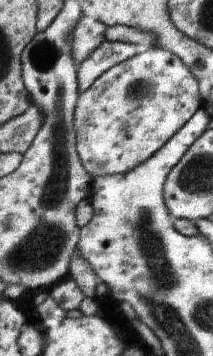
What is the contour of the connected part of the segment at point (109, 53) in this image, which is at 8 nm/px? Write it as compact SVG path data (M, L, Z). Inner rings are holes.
M103 41L79 65L79 93L87 92L89 87L108 69L135 56L135 44Z

